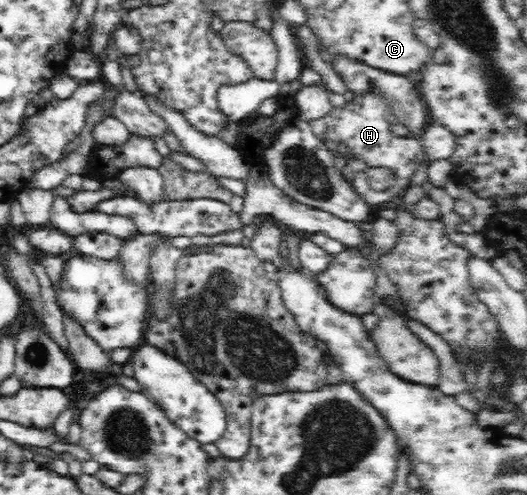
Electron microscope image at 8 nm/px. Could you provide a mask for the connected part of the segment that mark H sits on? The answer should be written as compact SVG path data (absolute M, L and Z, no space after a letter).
M370 85L364 91L354 94L355 98L348 101L344 107L333 107L327 115L310 119L308 123L312 132L322 142L329 143L332 147L340 144L346 146L350 156L361 159L362 163L366 163L370 168L383 167L395 171L397 184L383 192L373 191L363 173L354 178L354 191L371 206L390 201L403 194L407 189L410 177L422 165L422 161L426 157L426 150L418 139L396 136L394 127L399 124L398 116L394 114L394 108L390 106L389 99L386 99L381 89Z

